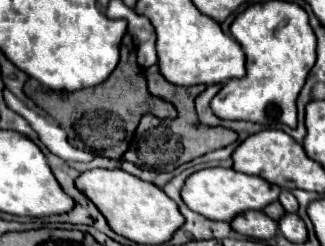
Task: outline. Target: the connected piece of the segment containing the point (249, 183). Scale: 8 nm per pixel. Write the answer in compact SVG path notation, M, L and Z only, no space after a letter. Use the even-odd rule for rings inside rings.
M206 168L188 176L182 188L182 200L190 210L208 216L210 220L232 220L232 216L246 210L262 210L266 204L278 200L280 186L268 184L260 176L236 172L234 168Z

